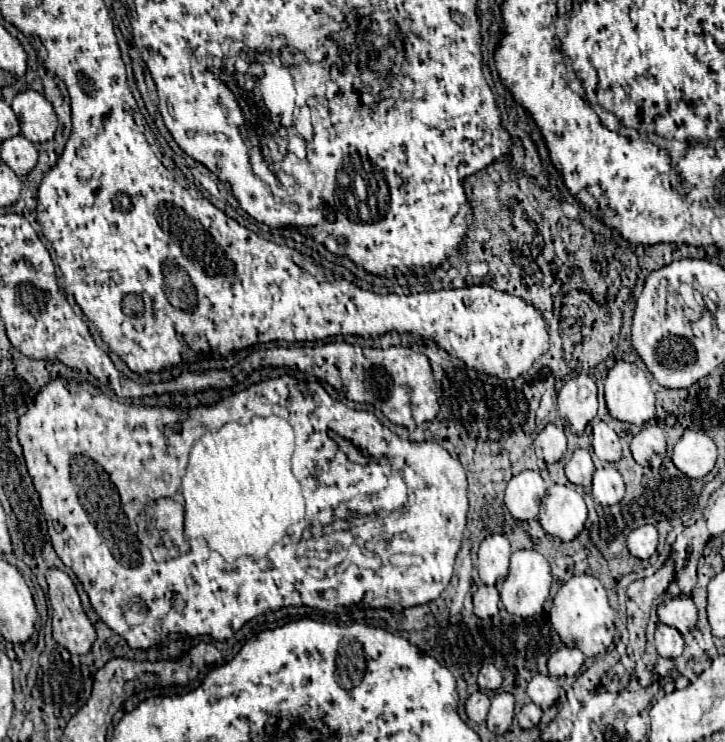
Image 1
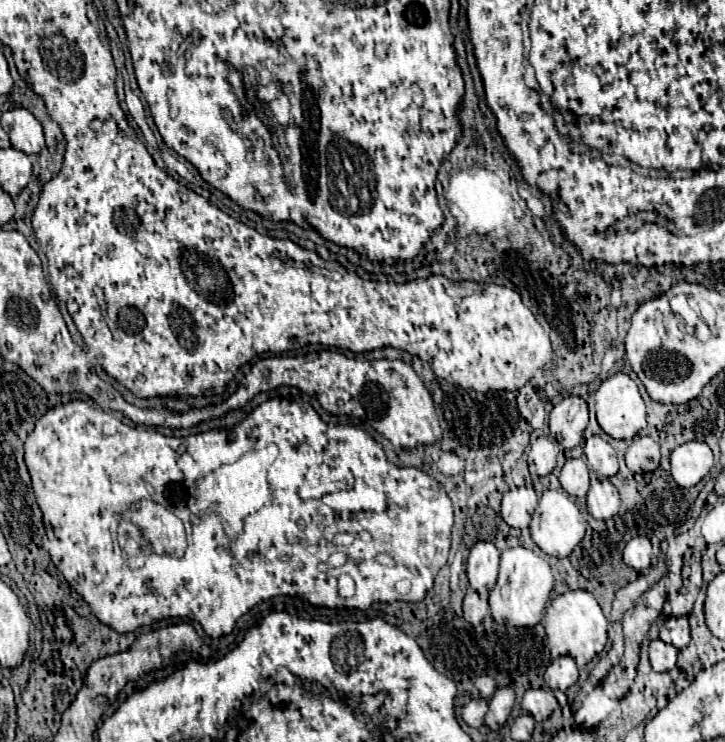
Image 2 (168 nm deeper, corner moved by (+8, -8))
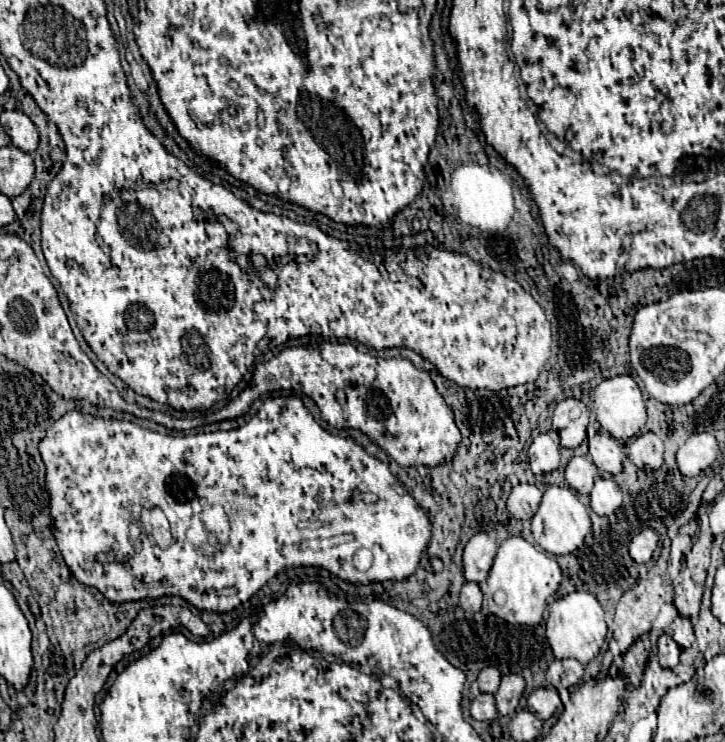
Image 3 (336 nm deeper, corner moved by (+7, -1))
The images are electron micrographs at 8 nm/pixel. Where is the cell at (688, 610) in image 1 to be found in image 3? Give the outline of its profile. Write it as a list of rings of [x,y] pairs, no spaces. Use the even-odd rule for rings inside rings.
[[[678,616],[665,630],[681,648],[688,648],[695,641],[695,634],[691,621],[683,616]]]

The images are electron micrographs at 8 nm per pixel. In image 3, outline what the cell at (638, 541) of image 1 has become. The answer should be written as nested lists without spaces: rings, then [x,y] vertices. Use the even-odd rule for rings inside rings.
[[[643,528],[639,534],[635,534],[629,544],[629,554],[635,562],[645,564],[651,560],[655,548],[659,546],[659,536],[653,528]]]

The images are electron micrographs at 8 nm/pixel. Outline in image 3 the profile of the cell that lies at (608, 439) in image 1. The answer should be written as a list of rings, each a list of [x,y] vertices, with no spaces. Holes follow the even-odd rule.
[[[597,430],[589,434],[589,456],[595,462],[595,466],[609,474],[621,472],[623,452],[619,446],[619,440],[615,440],[607,430]]]

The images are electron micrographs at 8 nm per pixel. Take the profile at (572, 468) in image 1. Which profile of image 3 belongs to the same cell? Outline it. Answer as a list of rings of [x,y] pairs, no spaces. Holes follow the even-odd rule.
[[[573,456],[565,468],[565,480],[571,488],[575,488],[581,494],[589,494],[593,488],[595,478],[595,464],[587,456]]]

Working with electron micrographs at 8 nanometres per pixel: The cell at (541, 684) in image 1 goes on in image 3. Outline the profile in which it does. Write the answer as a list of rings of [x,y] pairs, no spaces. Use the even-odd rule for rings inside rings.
[[[553,686],[535,688],[527,698],[527,710],[533,712],[539,720],[547,720],[553,716],[553,712],[559,708],[561,700]]]

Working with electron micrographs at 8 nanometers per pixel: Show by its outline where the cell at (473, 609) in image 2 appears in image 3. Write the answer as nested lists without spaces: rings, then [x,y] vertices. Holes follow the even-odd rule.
[[[465,582],[463,588],[461,588],[461,598],[459,598],[459,606],[465,610],[465,612],[479,612],[481,610],[481,600],[483,600],[483,594],[479,590],[477,584],[473,582]]]

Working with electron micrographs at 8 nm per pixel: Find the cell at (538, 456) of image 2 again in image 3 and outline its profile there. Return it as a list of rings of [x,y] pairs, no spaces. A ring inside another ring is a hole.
[[[551,434],[535,436],[527,450],[527,456],[533,474],[545,474],[559,468],[559,444]]]

